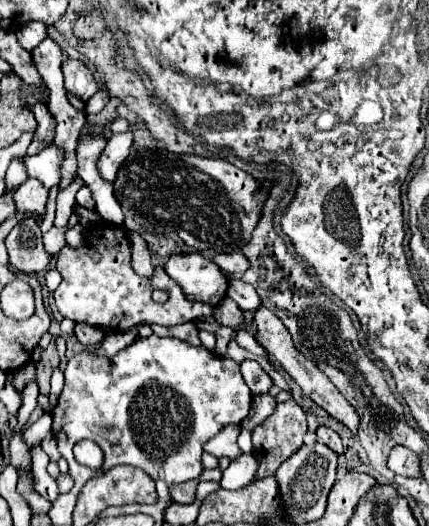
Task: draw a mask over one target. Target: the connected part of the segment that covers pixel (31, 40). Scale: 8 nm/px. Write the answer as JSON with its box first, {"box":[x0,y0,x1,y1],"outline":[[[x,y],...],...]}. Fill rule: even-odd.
{"box":[17,21,47,51],"outline":[[[39,21],[27,23],[27,25],[19,27],[19,33],[17,33],[19,43],[21,43],[27,51],[33,51],[45,37],[47,37],[47,27],[45,27],[43,23],[39,23]]]}

